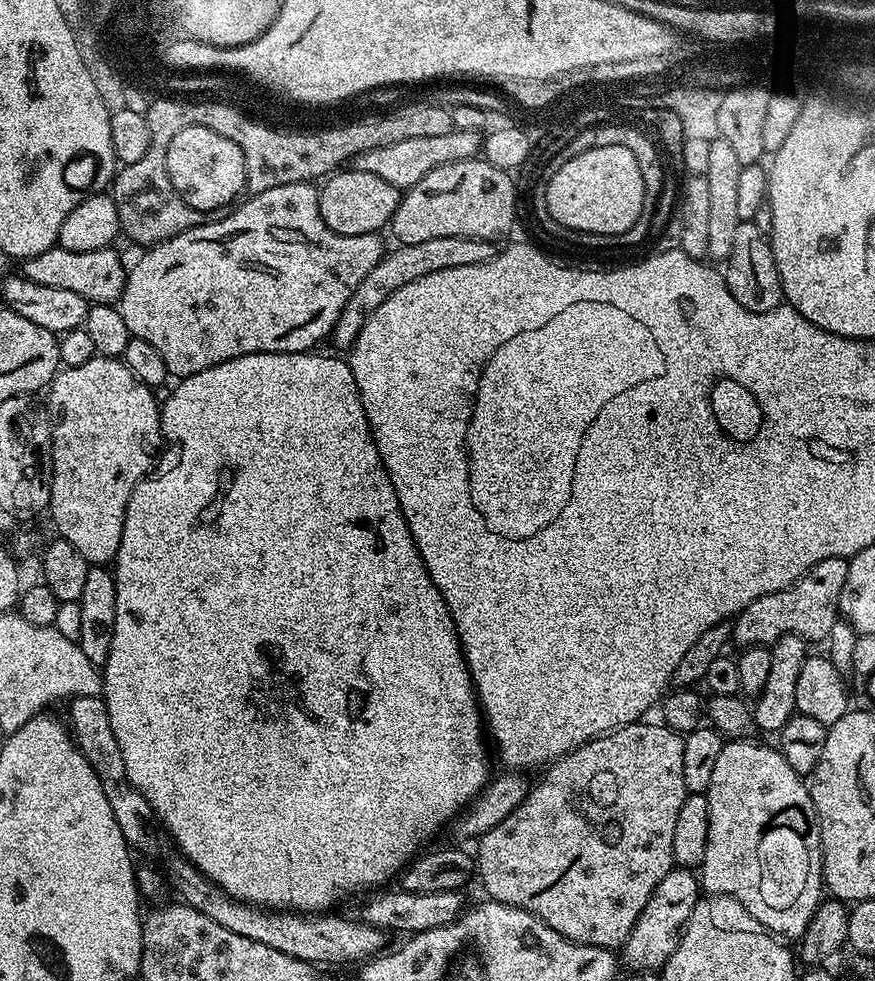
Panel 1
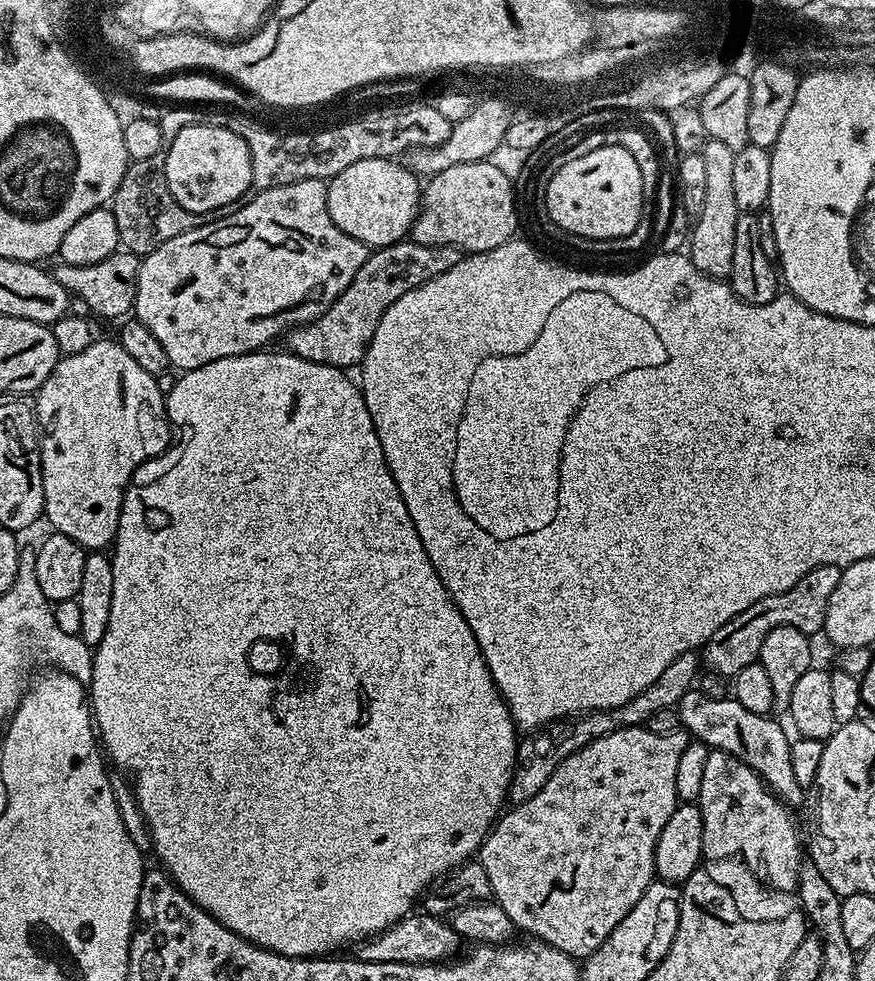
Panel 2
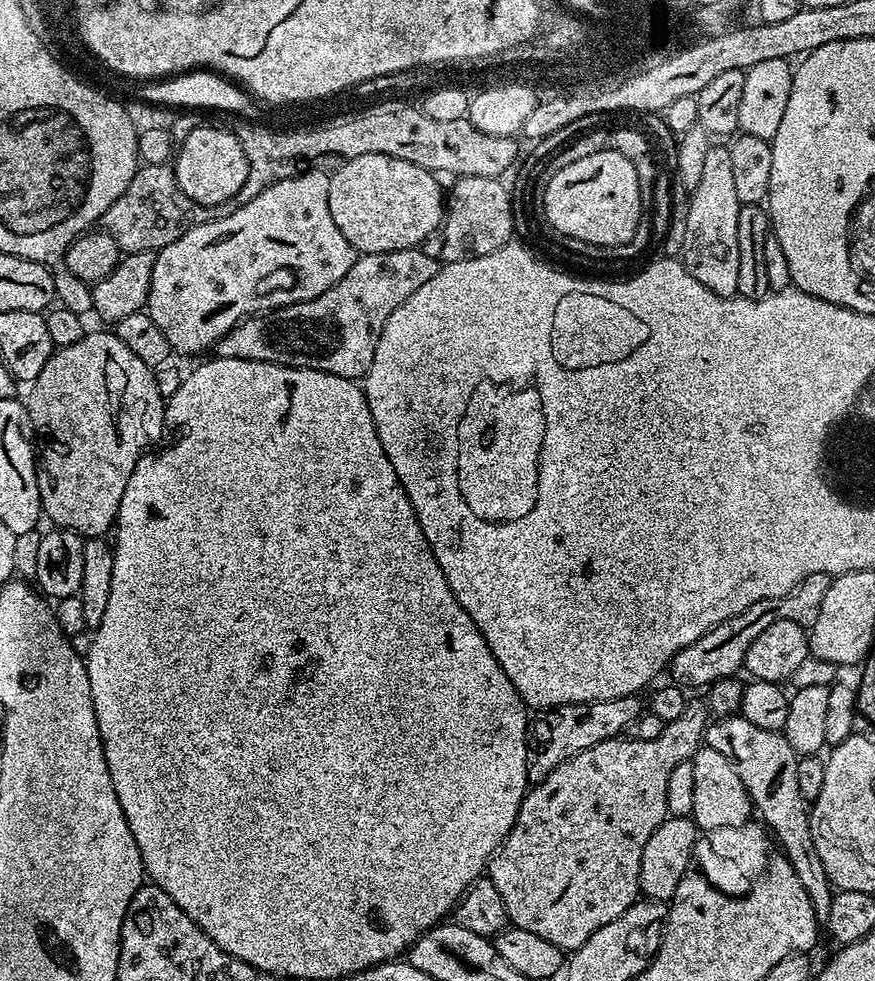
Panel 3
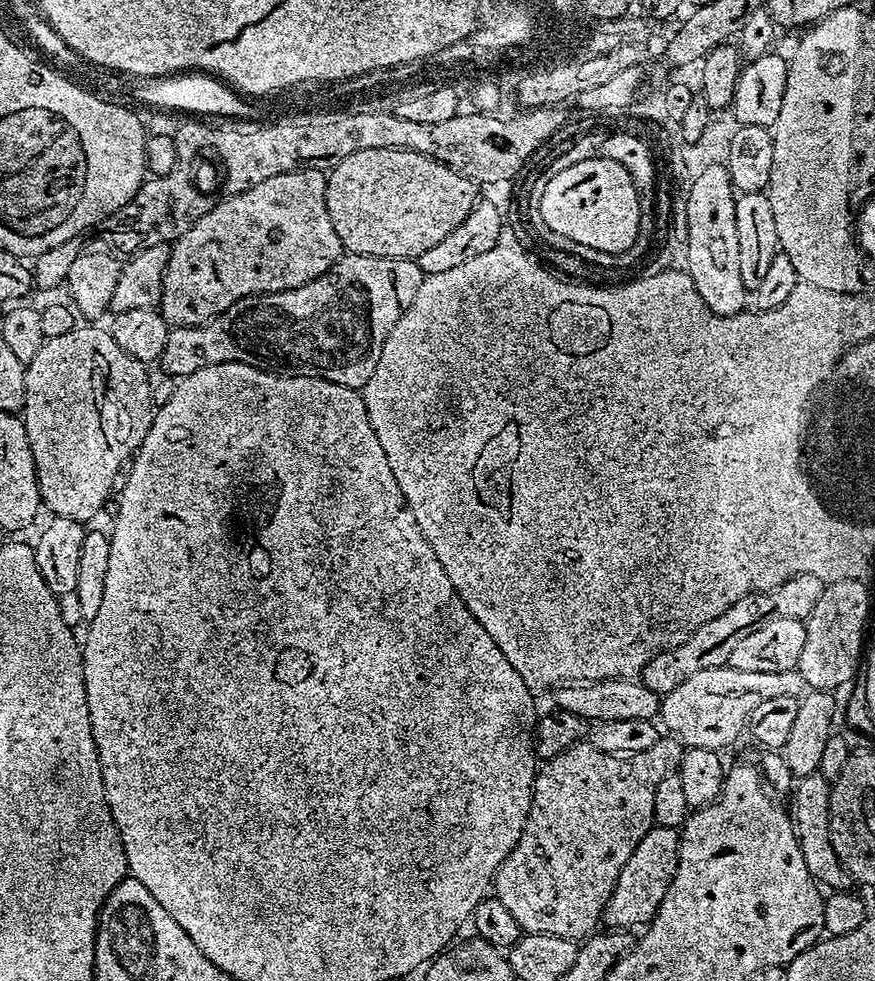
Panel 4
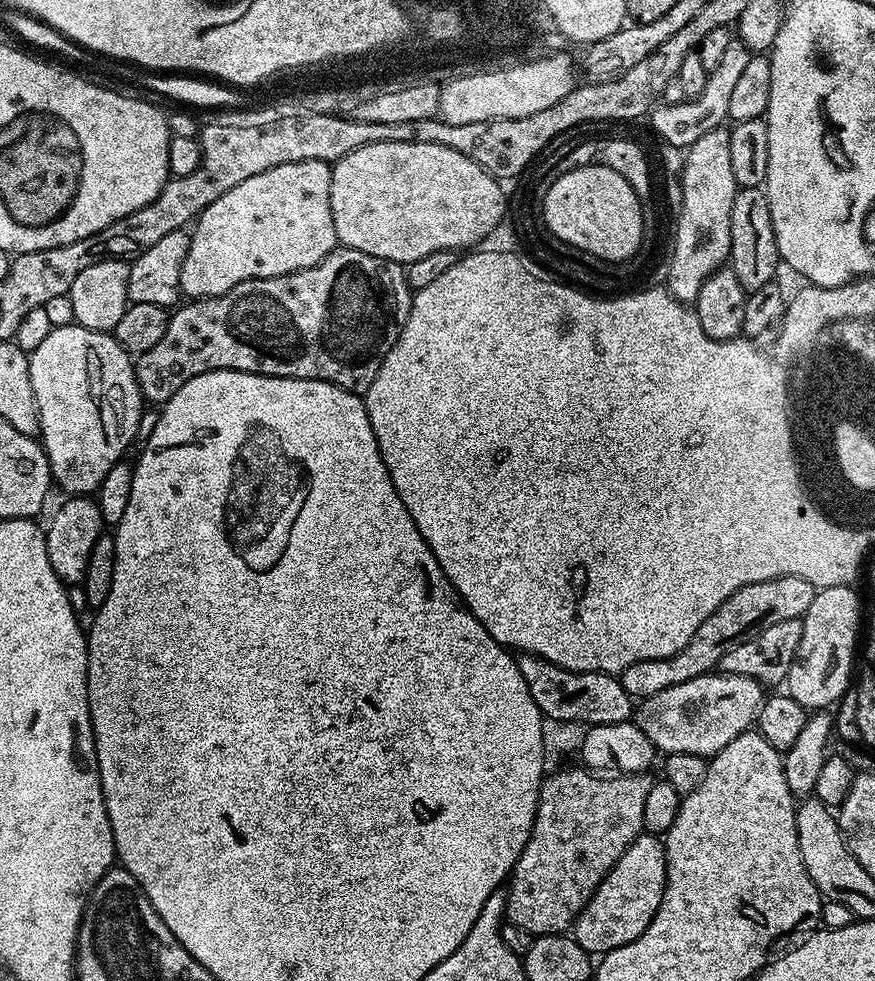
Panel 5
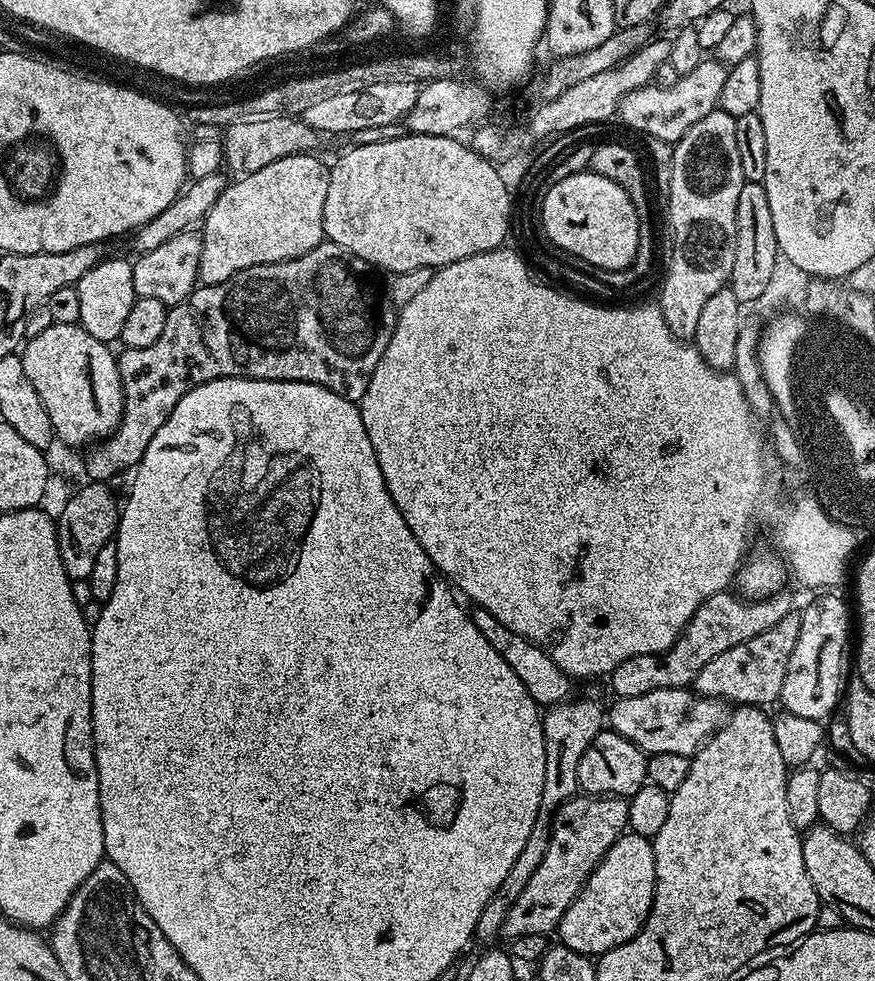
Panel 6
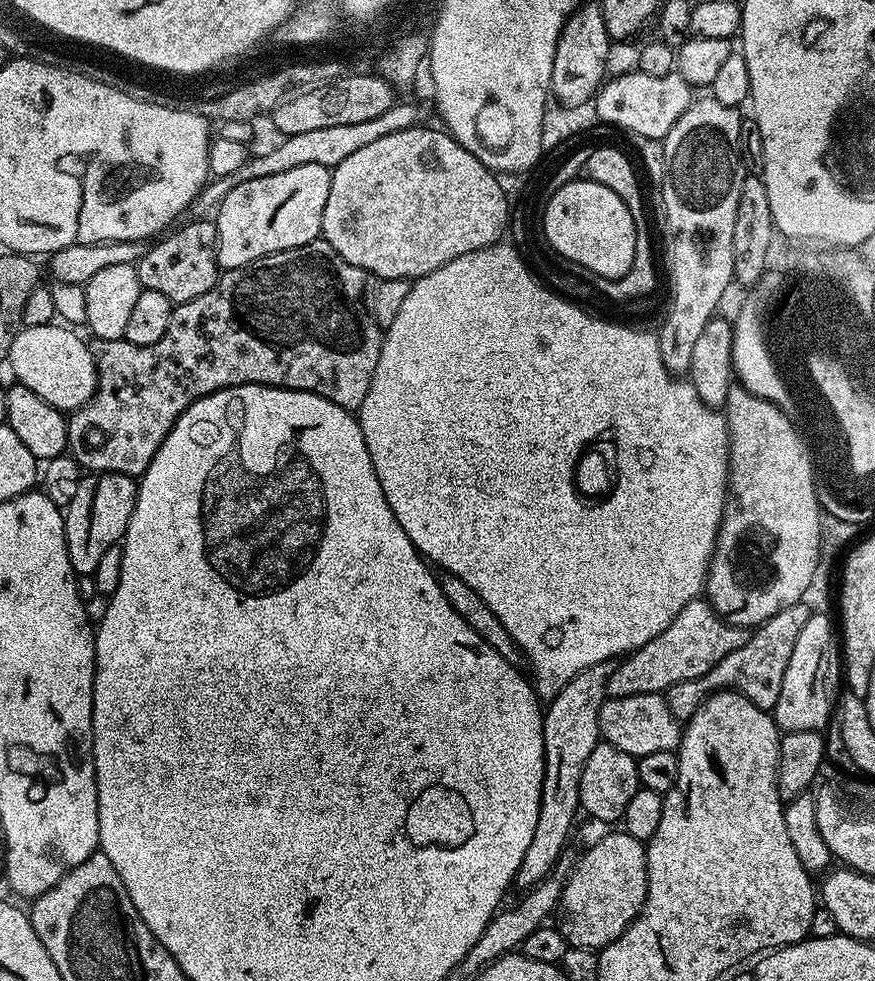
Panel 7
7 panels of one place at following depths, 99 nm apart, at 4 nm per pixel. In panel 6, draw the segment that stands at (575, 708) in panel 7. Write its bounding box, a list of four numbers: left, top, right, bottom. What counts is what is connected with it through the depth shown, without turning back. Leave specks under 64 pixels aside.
[475,696,606,940]

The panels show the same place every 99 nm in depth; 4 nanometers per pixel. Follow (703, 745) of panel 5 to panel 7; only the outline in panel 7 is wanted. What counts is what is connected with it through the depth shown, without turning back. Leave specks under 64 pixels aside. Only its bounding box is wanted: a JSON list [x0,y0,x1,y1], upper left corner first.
[598,692,681,756]

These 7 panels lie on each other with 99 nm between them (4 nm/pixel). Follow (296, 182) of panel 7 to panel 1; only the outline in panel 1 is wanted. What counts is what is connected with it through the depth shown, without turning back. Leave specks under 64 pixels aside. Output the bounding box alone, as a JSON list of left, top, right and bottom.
[118,183,386,378]

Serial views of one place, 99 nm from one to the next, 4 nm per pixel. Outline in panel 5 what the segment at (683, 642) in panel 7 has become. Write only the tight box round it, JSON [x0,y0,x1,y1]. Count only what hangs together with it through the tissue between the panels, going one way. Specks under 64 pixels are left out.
[618,576,817,698]

